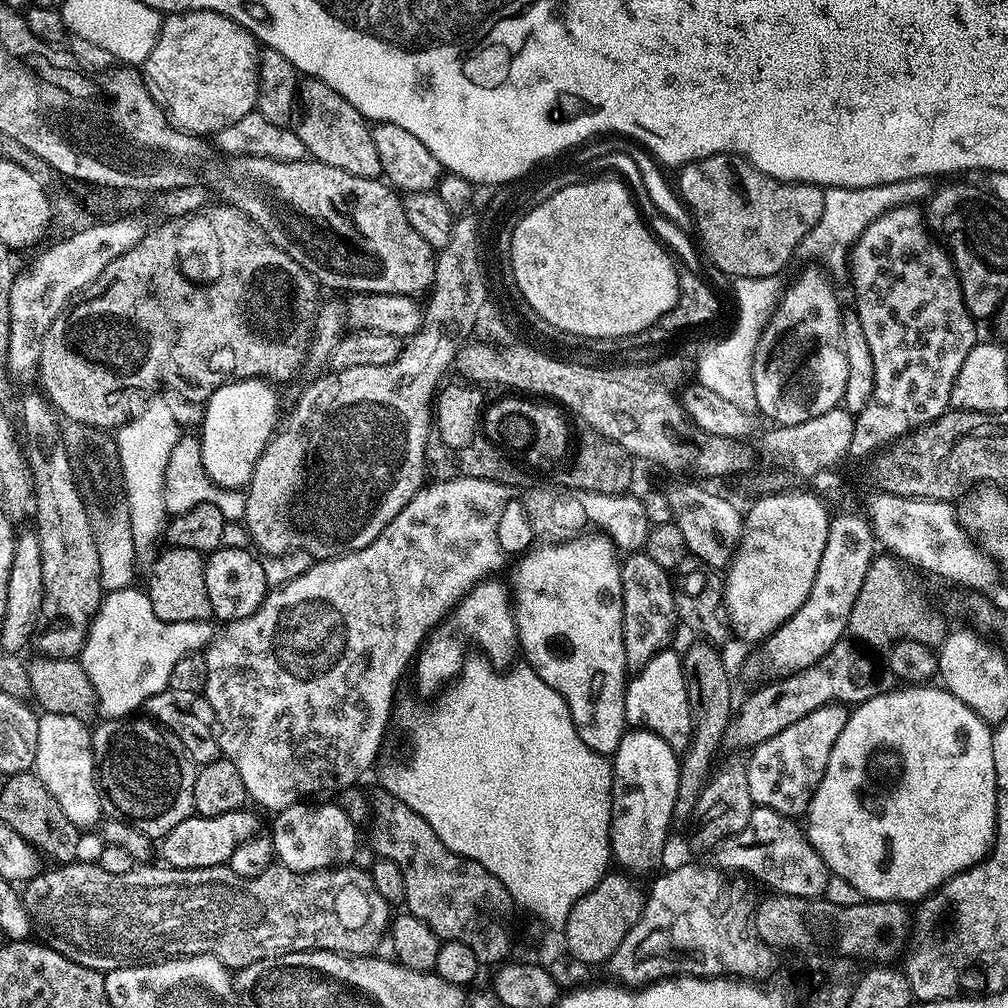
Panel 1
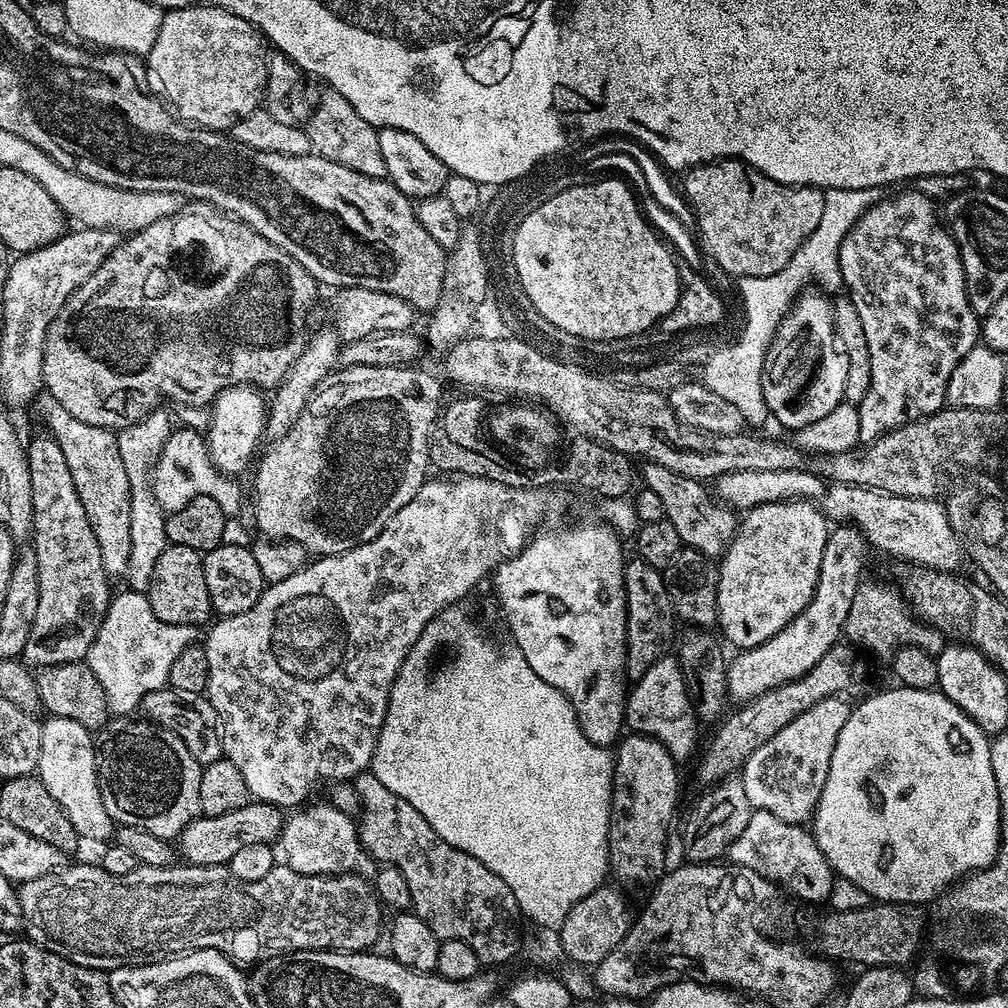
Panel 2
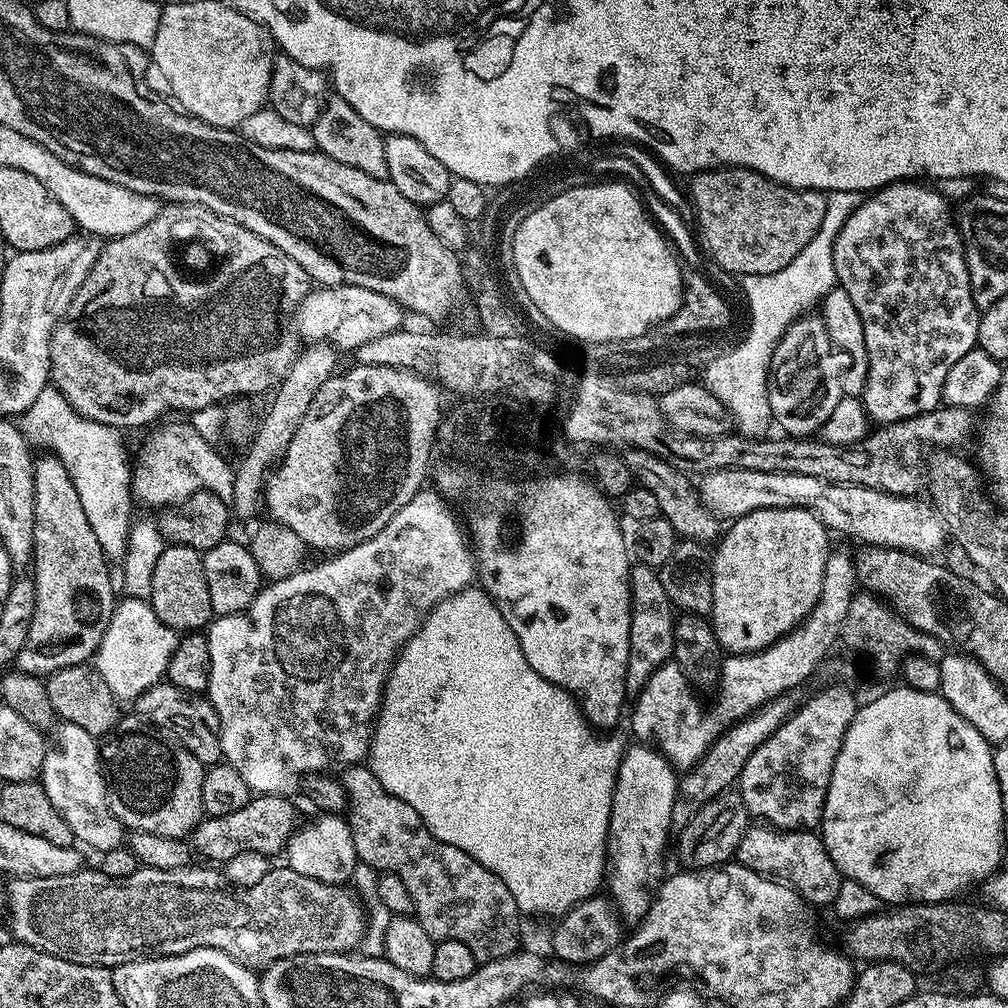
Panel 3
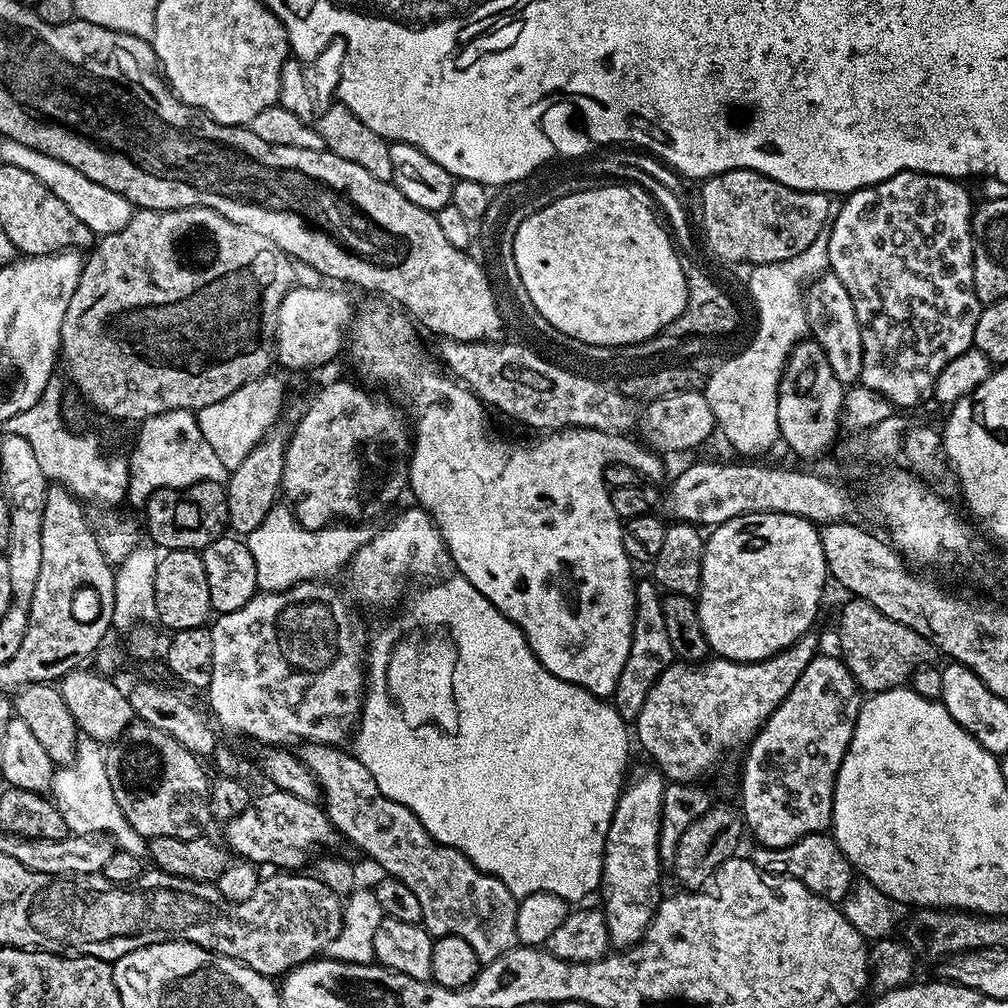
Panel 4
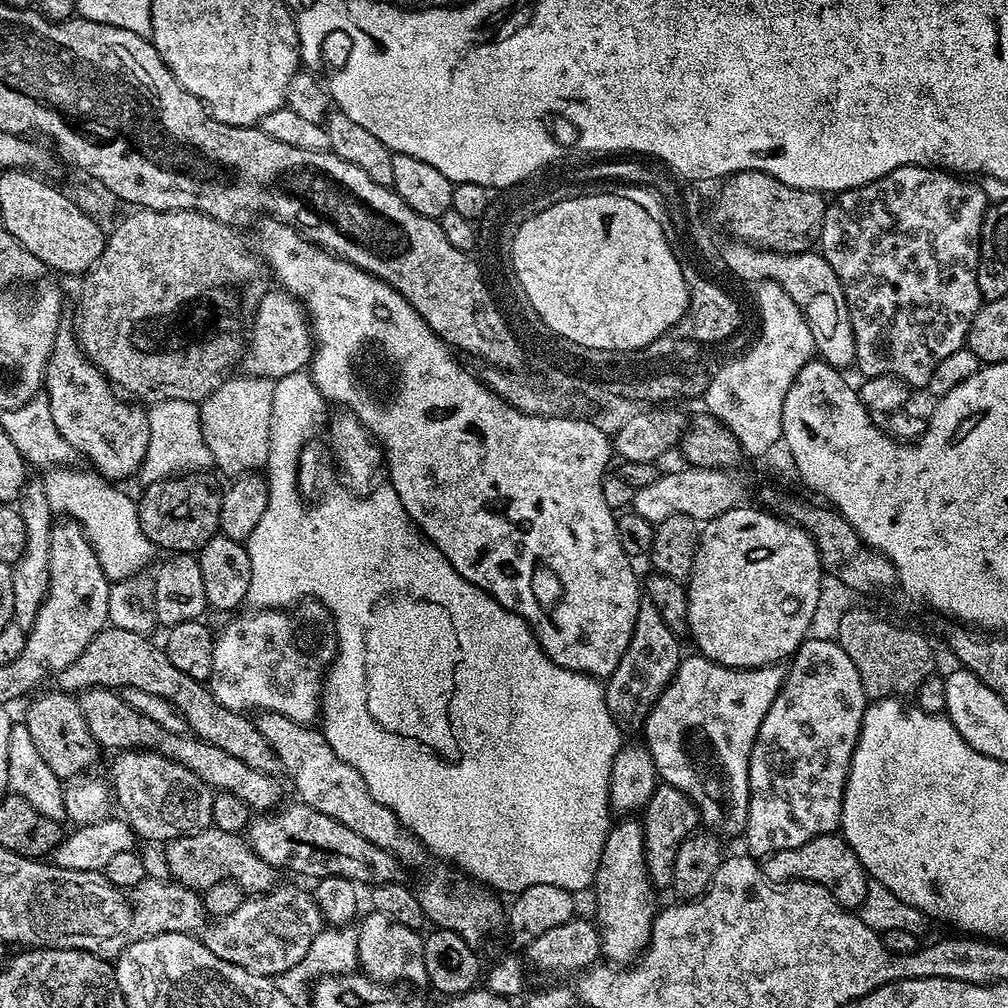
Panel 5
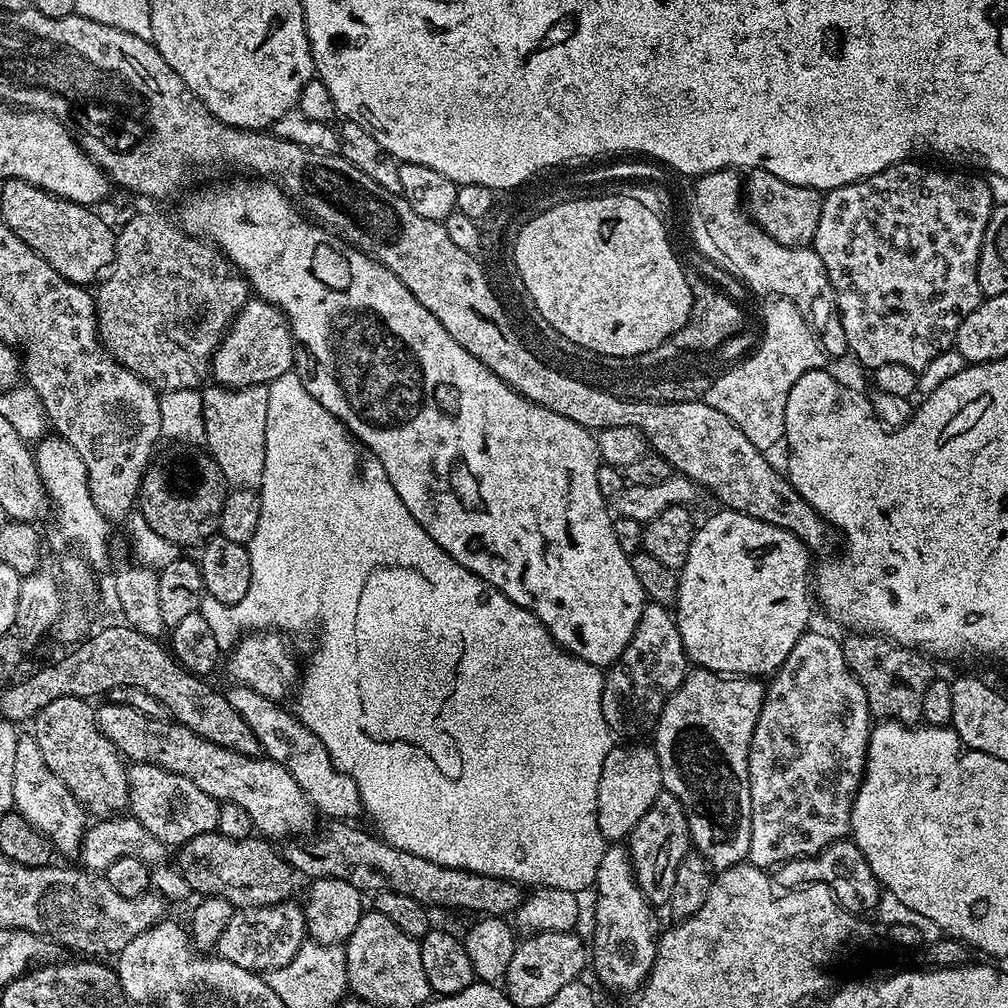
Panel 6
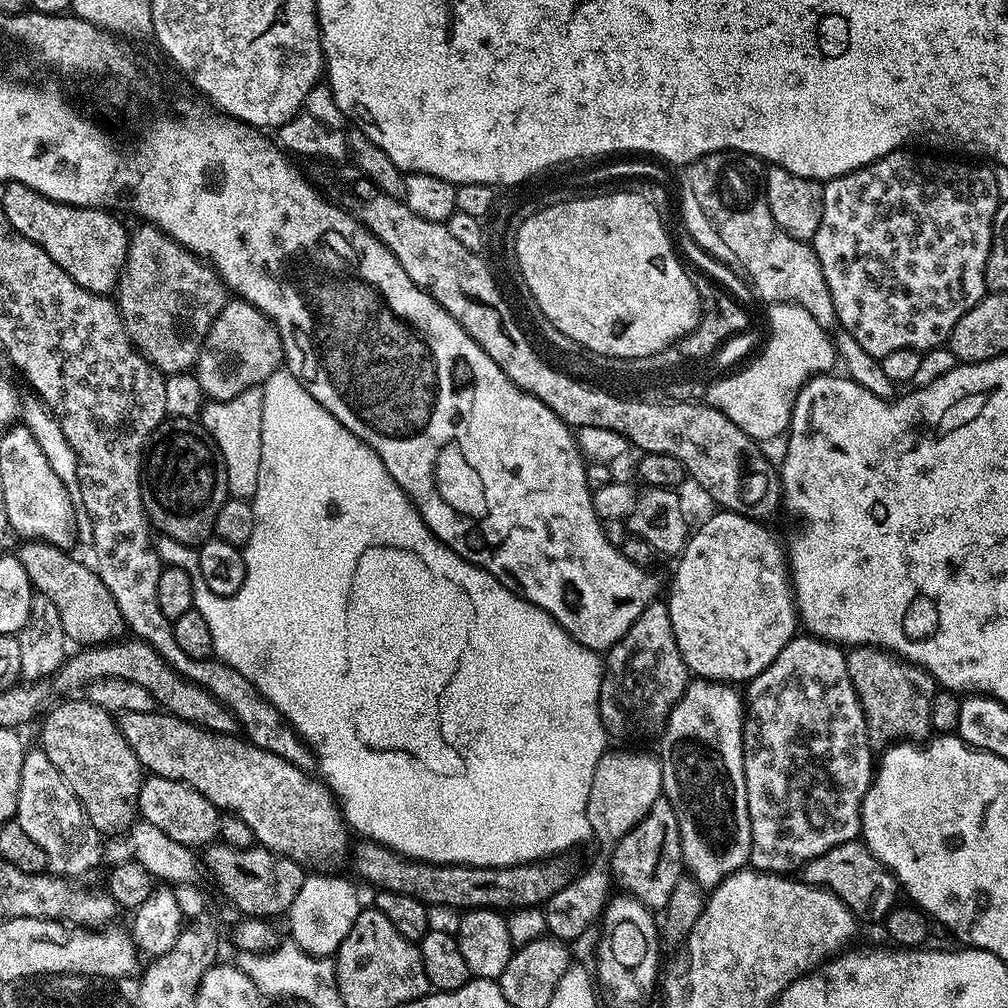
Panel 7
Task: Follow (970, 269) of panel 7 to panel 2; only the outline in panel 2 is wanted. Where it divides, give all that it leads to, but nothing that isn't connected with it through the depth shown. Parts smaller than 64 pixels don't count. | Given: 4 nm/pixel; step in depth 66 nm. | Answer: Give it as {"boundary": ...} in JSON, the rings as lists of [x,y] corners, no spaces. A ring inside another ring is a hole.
{"boundary":[[[912,190],[912,192],[900,192],[897,196],[889,198],[882,198],[879,202],[870,209],[869,212],[863,212],[859,220],[850,231],[846,234],[846,238],[840,244],[840,273],[844,279],[843,287],[846,289],[846,295],[848,299],[854,302],[854,310],[858,310],[858,318],[862,318],[862,331],[866,334],[866,350],[870,350],[870,386],[866,390],[864,400],[858,406],[860,409],[860,444],[872,444],[884,435],[886,432],[892,432],[895,428],[901,428],[903,424],[910,424],[914,420],[923,420],[926,416],[932,416],[935,412],[940,411],[946,404],[946,386],[950,382],[950,374],[954,374],[954,366],[958,366],[958,362],[962,362],[962,358],[966,358],[966,354],[970,354],[970,350],[976,347],[978,341],[981,339],[980,326],[982,323],[981,317],[977,316],[976,311],[970,306],[970,298],[966,294],[966,282],[964,281],[964,271],[962,270],[962,258],[960,257],[960,251],[956,245],[956,239],[952,236],[952,233],[948,231],[947,227],[942,223],[941,217],[938,215],[938,208],[932,205],[934,202],[932,196],[923,196],[918,190]]]}

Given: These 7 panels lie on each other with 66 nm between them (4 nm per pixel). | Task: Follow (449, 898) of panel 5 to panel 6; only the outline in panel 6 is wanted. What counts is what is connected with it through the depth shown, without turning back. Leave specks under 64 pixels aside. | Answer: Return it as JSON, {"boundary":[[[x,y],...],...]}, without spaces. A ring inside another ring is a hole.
{"boundary":[[[233,683],[231,687],[226,692],[230,706],[234,706],[234,710],[242,714],[246,726],[254,730],[254,738],[258,738],[263,755],[290,770],[294,782],[302,786],[308,800],[321,817],[329,816],[327,819],[332,822],[355,821],[355,816],[362,812],[358,786],[354,786],[352,778],[335,768],[318,734],[307,728],[297,718],[295,711],[288,709],[287,712],[283,703],[266,698],[256,690],[250,690],[238,683]]]}

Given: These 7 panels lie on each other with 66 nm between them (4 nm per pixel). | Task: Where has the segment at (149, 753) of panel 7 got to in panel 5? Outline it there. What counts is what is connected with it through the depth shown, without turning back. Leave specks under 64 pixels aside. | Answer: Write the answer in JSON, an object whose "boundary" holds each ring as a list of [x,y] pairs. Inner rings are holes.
{"boundary":[[[90,688],[79,693],[78,701],[89,734],[101,749],[160,752],[166,758],[189,768],[216,792],[238,794],[242,802],[249,804],[253,810],[272,810],[281,803],[280,784],[276,776],[267,776],[258,770],[250,770],[250,766],[238,762],[238,758],[230,758],[230,754],[218,750],[218,746],[210,746],[206,741],[197,740],[191,734],[179,736],[170,734],[170,730],[162,730],[158,722],[146,718],[146,714],[138,714],[138,710],[131,708],[119,691],[110,688]]]}

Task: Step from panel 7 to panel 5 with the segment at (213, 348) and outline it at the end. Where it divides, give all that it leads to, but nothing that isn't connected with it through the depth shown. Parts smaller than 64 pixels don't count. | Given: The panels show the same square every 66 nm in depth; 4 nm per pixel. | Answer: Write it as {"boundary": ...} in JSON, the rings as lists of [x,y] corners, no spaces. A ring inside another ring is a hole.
{"boundary":[[[283,290],[268,291],[256,308],[250,325],[242,357],[243,371],[249,376],[264,376],[278,381],[286,374],[305,371],[312,363],[313,351],[310,321],[300,301]]]}

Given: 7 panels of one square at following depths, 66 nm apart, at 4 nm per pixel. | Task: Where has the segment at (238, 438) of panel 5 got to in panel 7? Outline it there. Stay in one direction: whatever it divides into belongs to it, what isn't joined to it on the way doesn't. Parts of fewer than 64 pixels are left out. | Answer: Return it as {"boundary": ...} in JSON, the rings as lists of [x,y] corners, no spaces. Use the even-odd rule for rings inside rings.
{"boundary":[[[251,388],[232,399],[207,401],[200,413],[201,425],[211,434],[223,458],[227,472],[227,488],[233,499],[250,500],[256,495],[262,460],[262,406],[264,391]]]}

